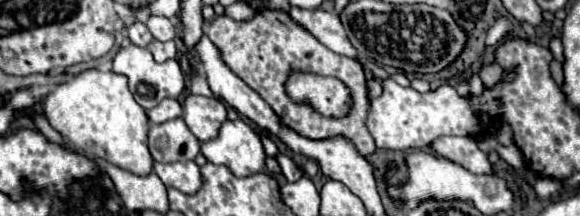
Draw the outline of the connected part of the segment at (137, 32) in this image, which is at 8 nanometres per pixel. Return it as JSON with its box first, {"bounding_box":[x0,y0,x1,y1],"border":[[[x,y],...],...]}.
{"bounding_box":[126,20,154,46],"border":[[[136,20],[134,24],[130,24],[126,32],[128,32],[130,42],[136,44],[136,46],[148,46],[154,40],[152,34],[150,34],[150,30],[148,30],[148,26],[144,22],[140,22],[140,20]]]}

